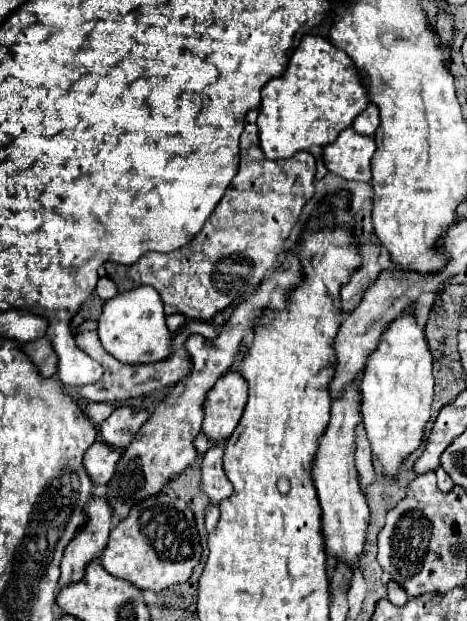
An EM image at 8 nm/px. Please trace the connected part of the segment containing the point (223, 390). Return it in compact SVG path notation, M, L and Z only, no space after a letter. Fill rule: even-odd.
M240 373L222 375L208 391L204 401L202 433L210 441L226 441L236 429L248 399L248 383Z

